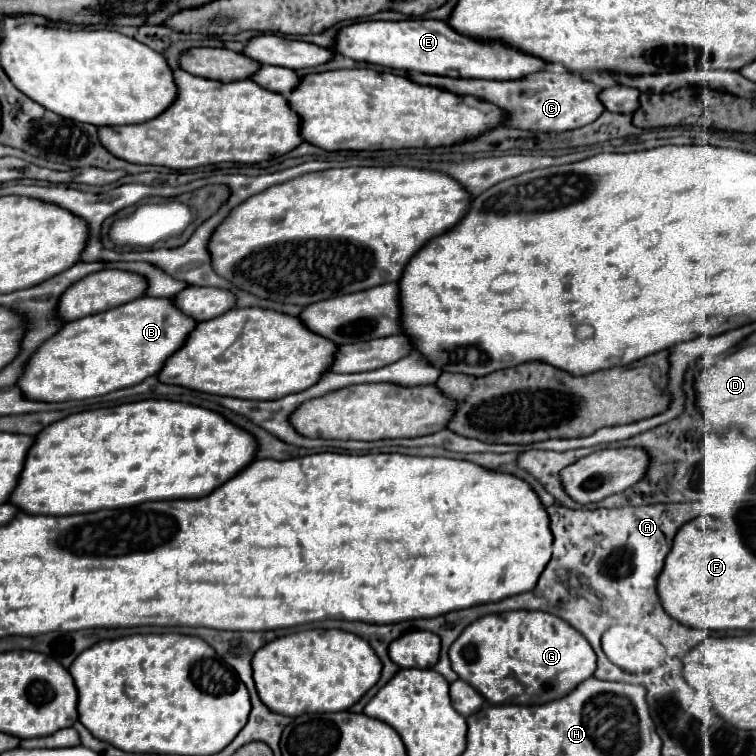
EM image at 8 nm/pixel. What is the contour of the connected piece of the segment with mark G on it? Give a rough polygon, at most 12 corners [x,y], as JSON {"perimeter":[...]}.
{"perimeter":[[536,610],[490,614],[450,662],[490,704],[546,704],[596,670],[588,640]]}

